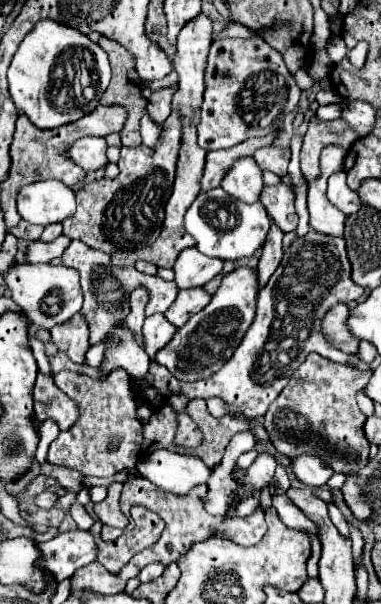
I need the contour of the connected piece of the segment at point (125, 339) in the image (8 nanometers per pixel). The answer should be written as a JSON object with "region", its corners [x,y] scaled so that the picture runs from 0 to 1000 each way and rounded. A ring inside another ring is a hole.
{"region":[[[310,540],[283,560],[315,563],[315,570],[299,570],[294,576],[283,576],[283,583],[268,596],[273,619],[283,619],[304,609],[325,609],[346,626],[383,623],[388,606],[394,606],[394,589],[383,589],[383,583],[362,573],[346,550],[325,540]]]}

